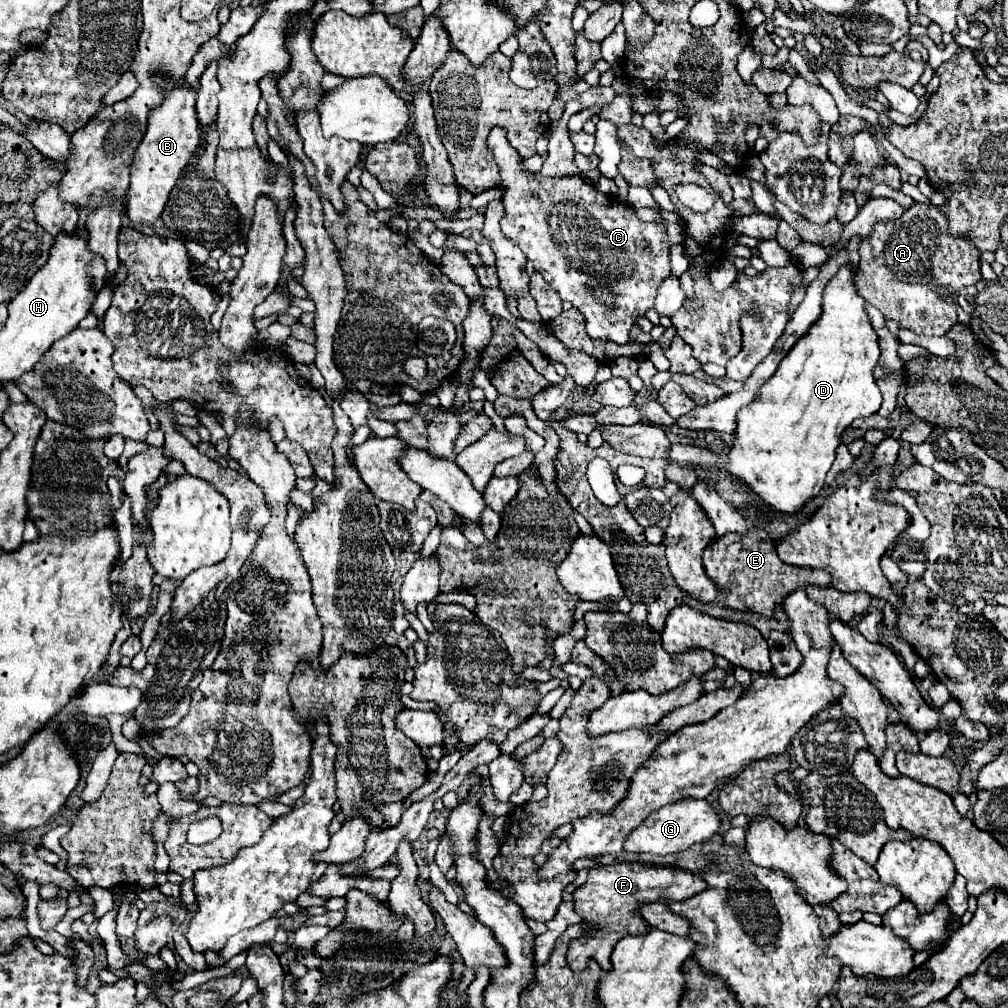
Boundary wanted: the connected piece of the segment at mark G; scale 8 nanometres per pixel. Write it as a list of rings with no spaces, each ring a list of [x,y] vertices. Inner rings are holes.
[[[684,799],[684,803],[670,803],[654,811],[636,831],[632,831],[624,843],[624,851],[630,853],[654,853],[670,855],[688,849],[694,843],[708,841],[720,827],[720,813],[706,799]]]

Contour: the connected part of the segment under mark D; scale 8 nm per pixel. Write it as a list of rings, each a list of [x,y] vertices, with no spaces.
[[[842,265],[826,285],[818,321],[782,359],[772,379],[762,385],[760,397],[738,413],[738,437],[728,457],[718,457],[709,449],[672,443],[668,459],[718,465],[744,479],[774,509],[786,513],[800,511],[810,497],[818,495],[834,463],[842,431],[856,417],[874,415],[882,403],[872,375],[880,357],[878,335],[866,313],[866,301],[856,291],[856,275],[858,267]]]

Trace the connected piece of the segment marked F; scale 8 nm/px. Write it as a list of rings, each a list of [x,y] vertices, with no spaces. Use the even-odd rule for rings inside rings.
[[[612,863],[598,869],[590,869],[588,879],[574,891],[574,909],[584,921],[592,923],[592,933],[574,939],[568,947],[568,965],[572,971],[582,971],[588,959],[596,959],[600,967],[608,969],[608,959],[614,945],[626,935],[646,933],[650,927],[640,915],[640,907],[656,901],[684,901],[704,889],[704,879],[696,871],[670,867],[670,865],[642,865],[642,863]]]

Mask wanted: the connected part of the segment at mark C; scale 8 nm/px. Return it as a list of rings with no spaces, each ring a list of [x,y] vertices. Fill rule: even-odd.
[[[494,127],[488,135],[488,149],[492,151],[496,165],[500,167],[500,185],[504,187],[504,207],[506,215],[500,221],[502,231],[508,239],[512,239],[524,255],[534,263],[536,271],[544,275],[544,279],[560,293],[562,299],[570,301],[584,317],[586,331],[594,339],[614,341],[618,345],[626,345],[630,341],[630,327],[634,323],[634,315],[644,315],[654,307],[654,299],[658,295],[658,287],[662,279],[670,275],[668,261],[668,233],[660,223],[644,223],[636,217],[636,211],[622,203],[618,197],[606,197],[594,185],[586,183],[580,175],[568,177],[542,177],[538,173],[530,173],[522,167],[518,151],[508,143],[506,131],[502,127]],[[594,289],[610,289],[616,293],[612,305],[602,305],[594,299]]]

